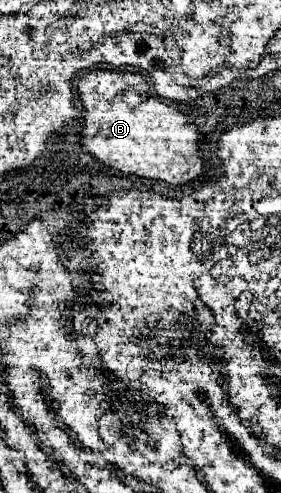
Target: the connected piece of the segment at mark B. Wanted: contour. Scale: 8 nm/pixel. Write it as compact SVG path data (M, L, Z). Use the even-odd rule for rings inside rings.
M106 69L92 71L80 79L78 91L86 111L82 145L104 165L122 173L160 179L170 185L186 185L204 173L206 165L200 151L200 131L192 125L190 117L160 101L142 75ZM128 85L136 87L144 97L138 109L128 109L122 101L122 91Z

